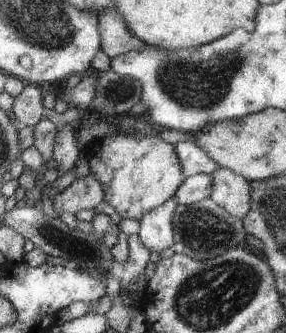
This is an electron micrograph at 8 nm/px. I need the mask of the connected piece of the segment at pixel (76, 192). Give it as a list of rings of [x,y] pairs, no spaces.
[[[93,174],[80,180],[75,180],[66,190],[57,193],[52,199],[52,205],[57,217],[64,213],[77,213],[82,209],[100,208],[104,201],[103,186]]]

